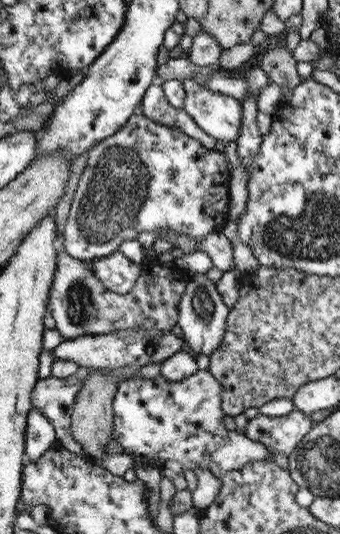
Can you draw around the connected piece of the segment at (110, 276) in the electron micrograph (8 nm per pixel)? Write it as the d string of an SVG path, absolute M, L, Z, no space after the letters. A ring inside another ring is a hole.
M119 250L114 255L108 255L92 262L94 276L112 292L130 292L137 286L140 275L143 272L143 264L138 265L129 257L124 256Z

